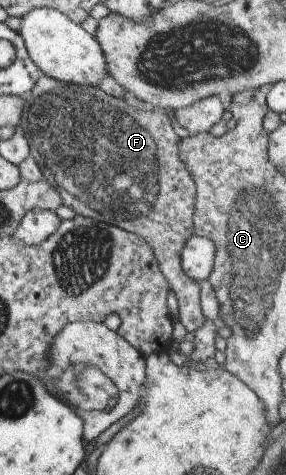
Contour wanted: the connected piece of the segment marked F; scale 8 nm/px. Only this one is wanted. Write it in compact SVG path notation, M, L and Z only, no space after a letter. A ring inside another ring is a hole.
M43 74L24 96L24 100L18 125L23 128L30 155L38 164L44 180L57 190L62 204L71 208L75 215L118 226L147 242L160 273L175 294L179 322L186 332L195 332L199 326L203 326L205 318L200 308L199 283L185 276L180 265L181 248L192 235L195 185L192 174L179 158L179 137L173 131L167 109L136 110L124 99L105 94L99 88L65 84Z

